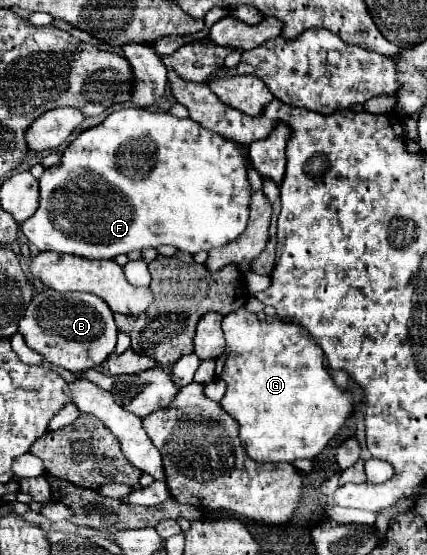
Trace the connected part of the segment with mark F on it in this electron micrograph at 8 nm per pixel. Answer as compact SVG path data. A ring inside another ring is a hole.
M126 108L126 110L112 112L102 124L80 132L76 140L64 150L60 164L44 170L44 174L40 176L40 206L34 216L24 220L22 232L28 238L28 242L34 244L40 252L44 250L66 252L66 254L76 254L76 256L94 258L94 260L108 260L108 258L116 258L118 254L128 254L132 250L142 252L144 248L158 248L158 246L176 246L178 250L188 252L188 254L196 254L200 250L210 252L212 248L232 242L236 236L244 232L246 222L248 222L250 192L252 188L246 180L246 160L236 142L226 140L218 136L216 132L202 128L194 124L192 120L180 120L172 114L158 114L158 112L148 112L142 108Z

